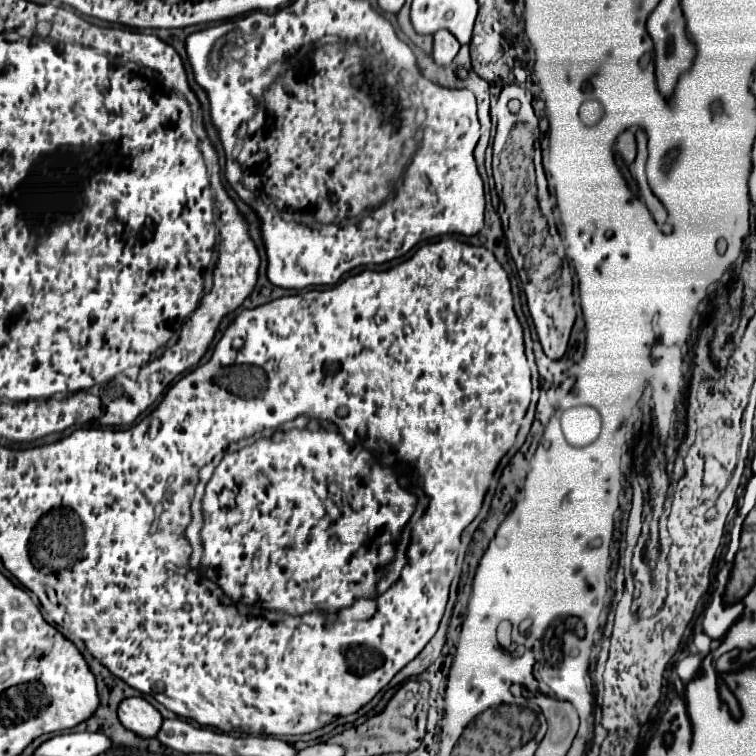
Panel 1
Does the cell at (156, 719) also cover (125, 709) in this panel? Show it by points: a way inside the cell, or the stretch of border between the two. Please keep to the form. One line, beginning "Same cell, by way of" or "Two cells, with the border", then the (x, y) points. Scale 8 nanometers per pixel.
Same cell, by way of (141, 717)

